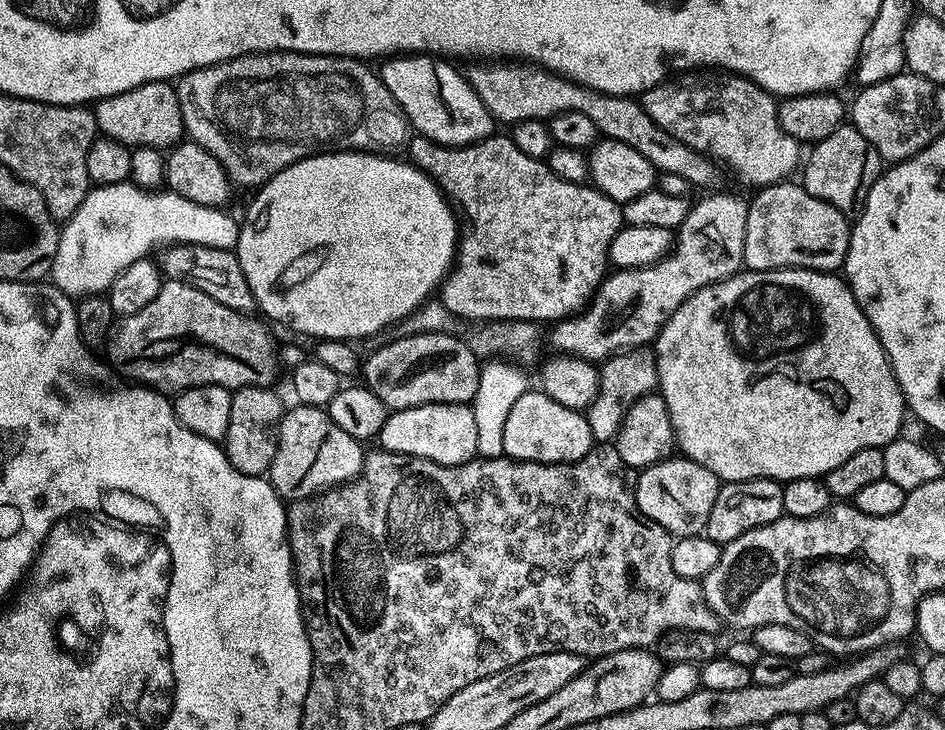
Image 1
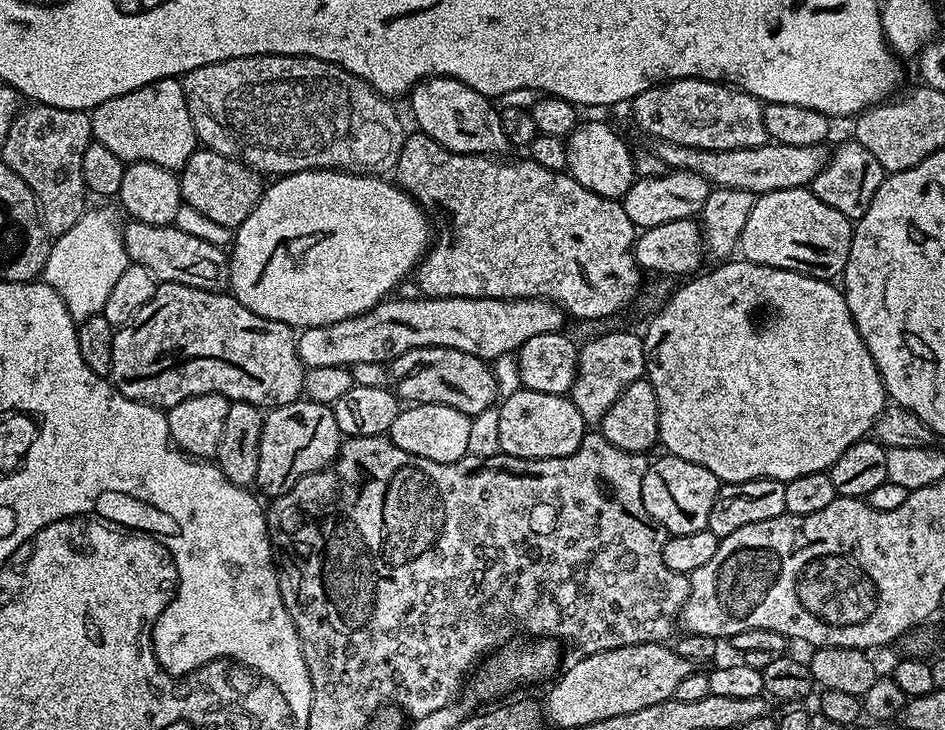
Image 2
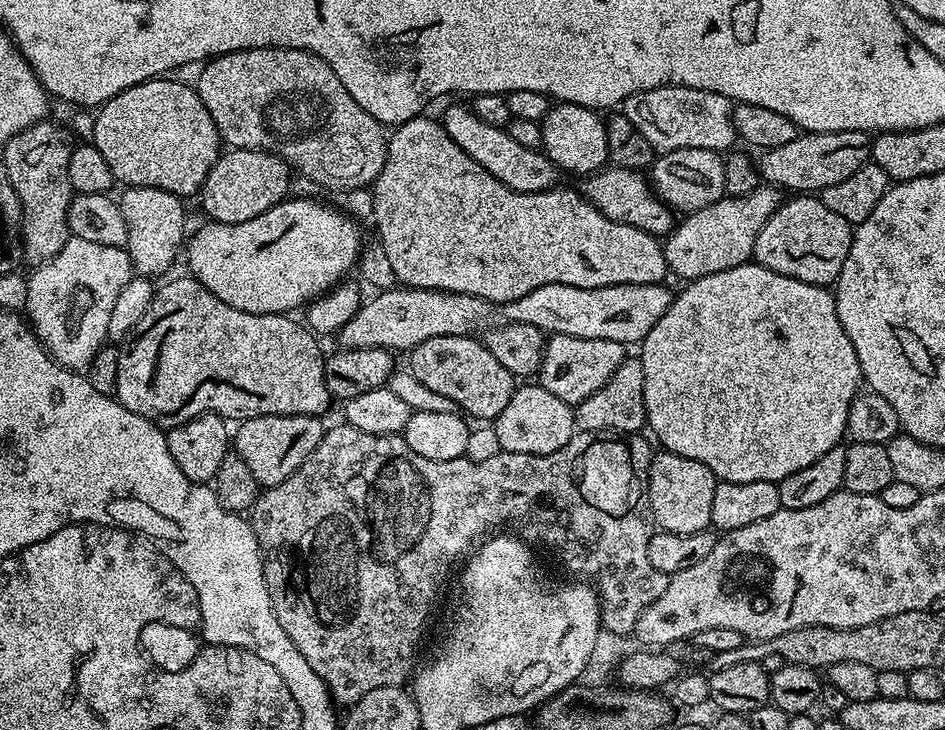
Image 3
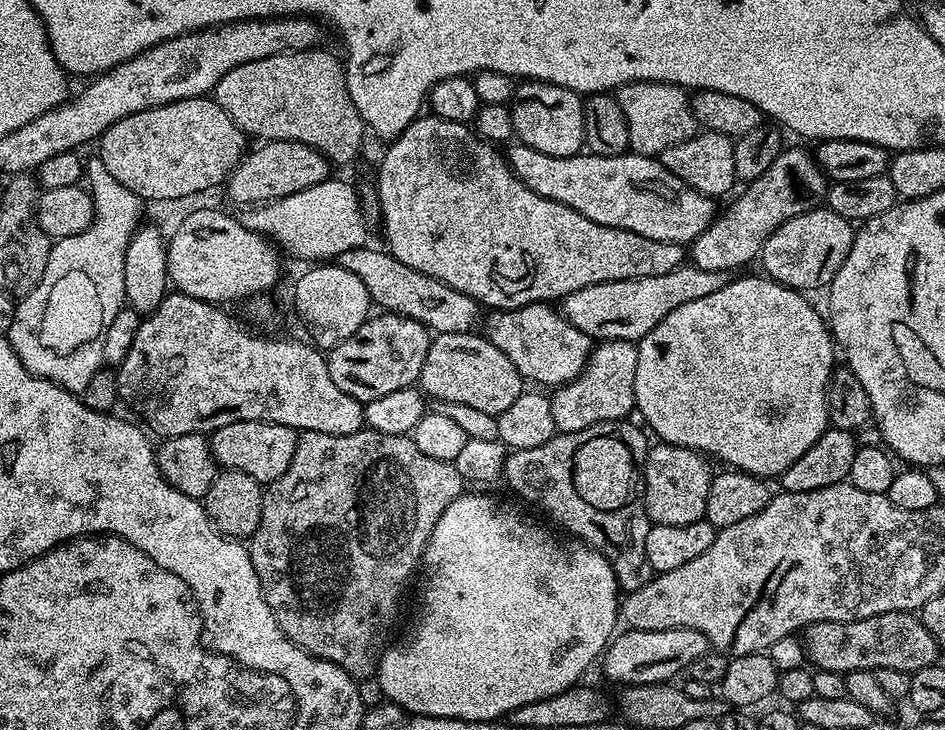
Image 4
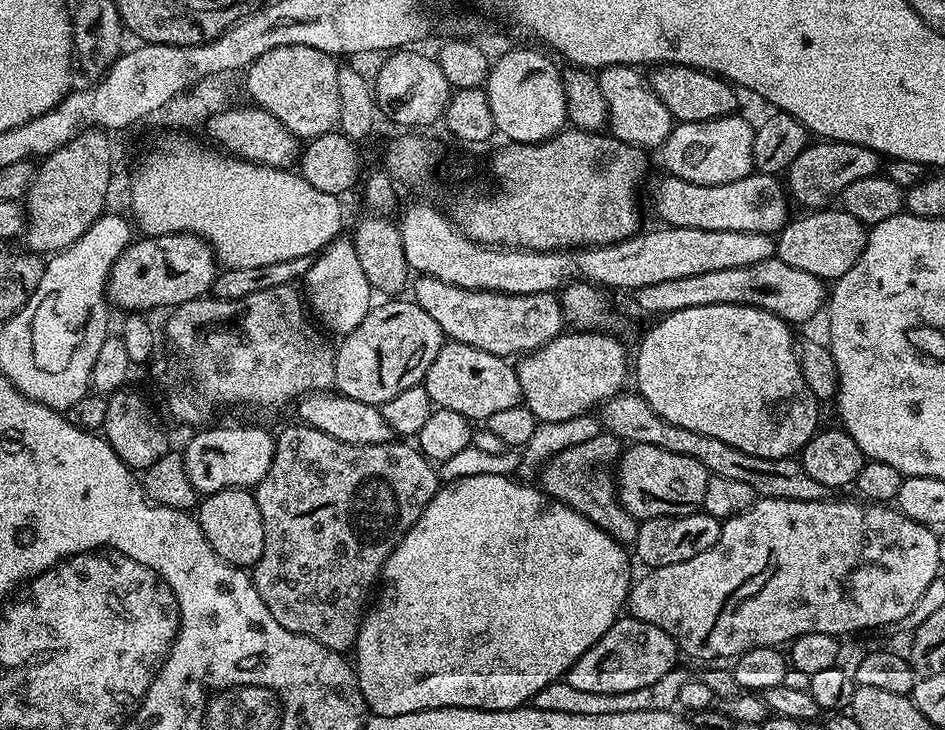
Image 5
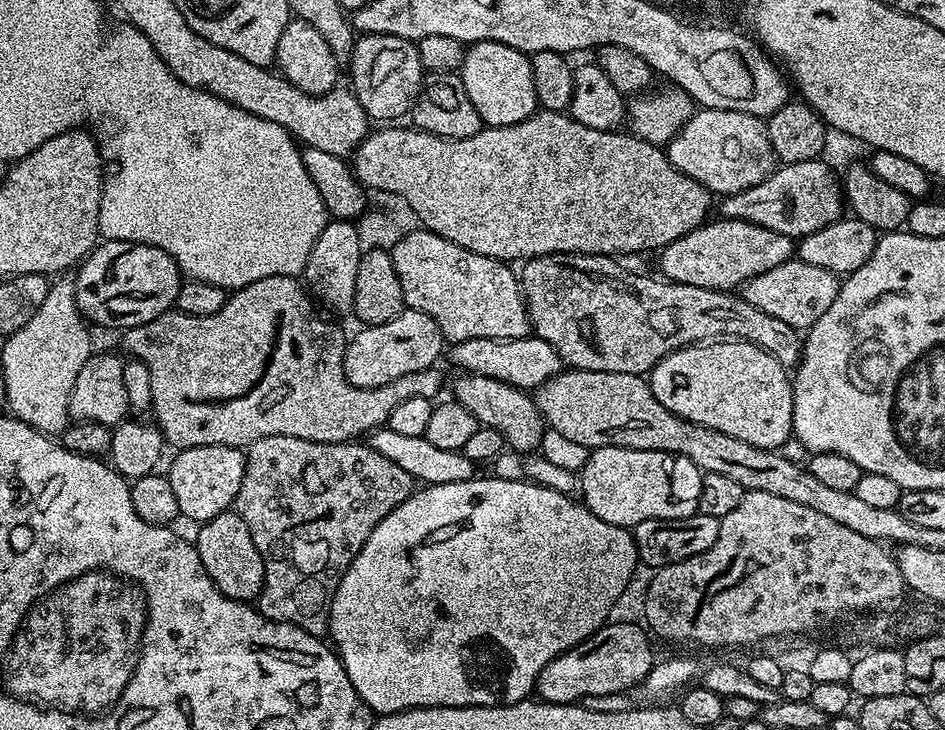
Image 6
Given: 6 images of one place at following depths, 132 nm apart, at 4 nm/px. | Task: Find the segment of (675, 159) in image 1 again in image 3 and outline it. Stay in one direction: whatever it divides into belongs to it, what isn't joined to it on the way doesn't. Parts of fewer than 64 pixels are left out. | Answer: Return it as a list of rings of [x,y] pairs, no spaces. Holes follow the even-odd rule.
[[[842,130],[841,132],[805,132],[801,131],[794,142],[786,146],[769,148],[759,157],[758,167],[761,181],[765,185],[787,190],[792,194],[819,194],[825,188],[838,186],[850,174],[862,170],[864,164],[872,158],[873,137],[866,132]]]

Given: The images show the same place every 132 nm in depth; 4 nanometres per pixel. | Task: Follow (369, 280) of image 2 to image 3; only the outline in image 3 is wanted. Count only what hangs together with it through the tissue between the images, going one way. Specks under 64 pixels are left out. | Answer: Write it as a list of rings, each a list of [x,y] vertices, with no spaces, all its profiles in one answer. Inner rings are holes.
[[[285,198],[281,204],[258,214],[258,218],[250,218],[250,222],[204,222],[193,236],[191,233],[186,244],[189,268],[187,271],[192,279],[206,286],[206,290],[210,290],[214,298],[222,298],[226,306],[234,306],[234,310],[246,310],[250,314],[263,316],[295,313],[294,310],[299,304],[307,305],[339,285],[347,277],[344,275],[351,268],[353,271],[357,267],[362,251],[361,225],[339,207],[331,208],[330,205],[319,204],[316,200],[292,199]]]

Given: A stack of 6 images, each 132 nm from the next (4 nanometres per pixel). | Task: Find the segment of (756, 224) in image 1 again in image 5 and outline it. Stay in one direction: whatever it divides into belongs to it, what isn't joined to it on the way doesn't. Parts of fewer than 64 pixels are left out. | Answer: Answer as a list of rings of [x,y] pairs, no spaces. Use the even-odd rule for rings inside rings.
[[[829,206],[823,210],[812,210],[789,219],[775,237],[775,259],[794,266],[794,270],[806,270],[825,282],[835,282],[842,278],[858,262],[862,250],[868,241],[868,228],[854,214]]]

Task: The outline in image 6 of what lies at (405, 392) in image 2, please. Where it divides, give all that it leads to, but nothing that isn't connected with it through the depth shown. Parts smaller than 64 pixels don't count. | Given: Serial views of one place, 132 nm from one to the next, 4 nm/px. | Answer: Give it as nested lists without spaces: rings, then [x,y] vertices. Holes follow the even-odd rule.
[[[460,374],[457,377],[452,384],[451,395],[459,404],[466,406],[470,414],[474,414],[477,425],[498,430],[505,445],[516,453],[535,453],[541,447],[546,431],[544,415],[525,389],[515,388],[506,382],[486,380],[483,376]]]

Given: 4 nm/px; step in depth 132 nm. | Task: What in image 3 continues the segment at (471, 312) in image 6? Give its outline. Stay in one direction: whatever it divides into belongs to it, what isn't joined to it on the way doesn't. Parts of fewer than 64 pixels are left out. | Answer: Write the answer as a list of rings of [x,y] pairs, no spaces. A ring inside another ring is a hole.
[[[566,334],[549,335],[544,345],[544,357],[540,363],[538,383],[541,388],[550,390],[550,394],[562,398],[570,405],[581,404],[590,394],[602,390],[606,382],[622,366],[626,358],[625,345],[610,342],[606,338],[574,338]]]

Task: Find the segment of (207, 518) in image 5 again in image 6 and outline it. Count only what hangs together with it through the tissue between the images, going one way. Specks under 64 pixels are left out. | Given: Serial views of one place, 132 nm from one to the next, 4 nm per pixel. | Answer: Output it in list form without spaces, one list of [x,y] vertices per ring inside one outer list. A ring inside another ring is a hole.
[[[229,510],[203,521],[199,528],[200,533],[194,536],[196,552],[214,586],[232,600],[255,601],[264,588],[264,563],[254,546],[254,538],[250,538],[246,522],[242,522],[235,510]]]

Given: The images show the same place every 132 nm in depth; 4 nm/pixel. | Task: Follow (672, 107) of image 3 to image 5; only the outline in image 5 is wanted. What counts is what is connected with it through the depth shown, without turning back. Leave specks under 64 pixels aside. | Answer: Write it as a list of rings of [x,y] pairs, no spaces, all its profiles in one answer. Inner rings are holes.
[[[608,64],[599,69],[596,82],[602,90],[602,98],[606,98],[608,107],[607,127],[611,135],[621,140],[623,144],[633,144],[636,148],[645,150],[659,149],[664,139],[669,136],[674,127],[670,110],[654,94],[651,83],[639,76],[635,67],[626,64]]]

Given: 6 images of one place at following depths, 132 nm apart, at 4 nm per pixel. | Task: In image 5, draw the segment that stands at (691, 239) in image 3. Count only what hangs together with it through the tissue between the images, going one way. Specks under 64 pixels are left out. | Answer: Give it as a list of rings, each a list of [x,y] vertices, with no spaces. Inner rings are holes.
[[[821,139],[809,143],[802,154],[790,162],[786,173],[786,191],[793,205],[801,204],[804,210],[823,210],[839,197],[842,190],[846,190],[846,186],[850,186],[850,182],[877,175],[881,168],[882,157],[879,152],[850,142]]]

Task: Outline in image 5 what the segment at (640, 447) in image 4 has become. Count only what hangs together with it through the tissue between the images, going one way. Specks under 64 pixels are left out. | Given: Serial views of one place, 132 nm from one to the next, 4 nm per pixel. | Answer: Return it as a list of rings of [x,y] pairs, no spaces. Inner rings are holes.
[[[601,434],[589,441],[579,442],[577,445],[570,446],[560,453],[554,454],[548,460],[544,461],[539,469],[540,481],[539,487],[552,499],[570,506],[578,514],[590,518],[604,532],[609,532],[614,539],[625,546],[631,545],[636,538],[638,521],[636,517],[631,516],[625,508],[620,505],[620,497],[616,495],[616,477],[614,469],[619,461],[622,451],[622,442],[618,437],[611,434]]]

